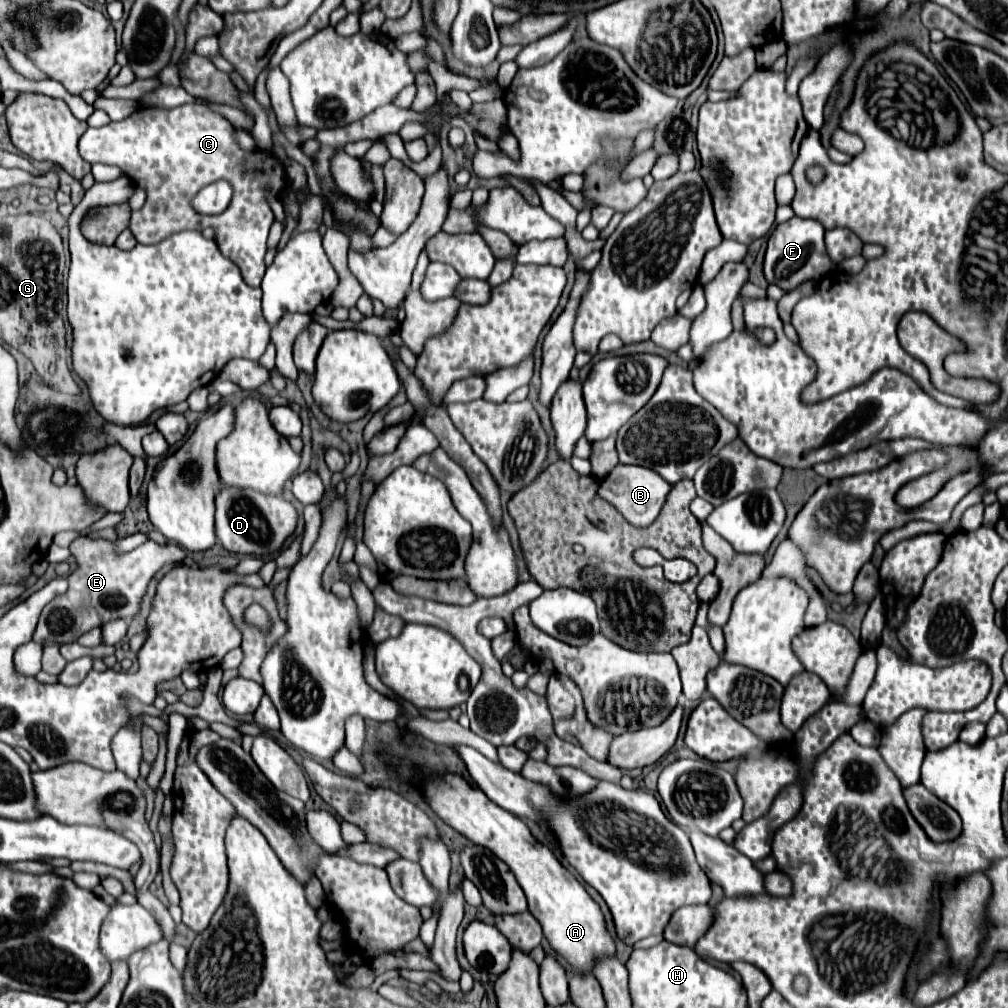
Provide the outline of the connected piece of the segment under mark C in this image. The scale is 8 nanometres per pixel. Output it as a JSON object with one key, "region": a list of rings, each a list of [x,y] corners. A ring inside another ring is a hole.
{"region":[[[192,102],[170,110],[138,108],[120,122],[88,128],[80,138],[80,156],[90,164],[118,166],[128,178],[142,178],[146,202],[130,220],[130,230],[140,244],[158,244],[178,230],[210,226],[220,252],[236,266],[264,266],[266,240],[274,222],[266,190],[280,196],[290,182],[284,165],[272,152],[242,150],[234,134],[234,126],[204,104]],[[216,180],[228,180],[234,186],[232,204],[218,216],[194,212],[190,196]]]}

